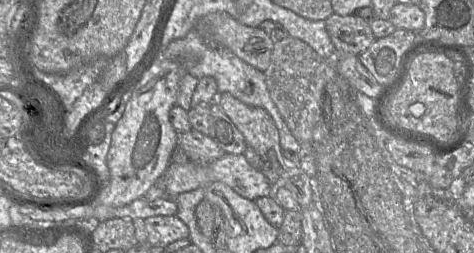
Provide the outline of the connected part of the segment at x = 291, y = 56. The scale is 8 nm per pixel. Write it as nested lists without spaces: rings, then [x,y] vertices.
[[[288,36],[274,42],[270,64],[264,72],[271,99],[299,144],[311,142],[322,116],[323,92],[329,81],[339,75],[335,61],[324,59],[304,41]]]

